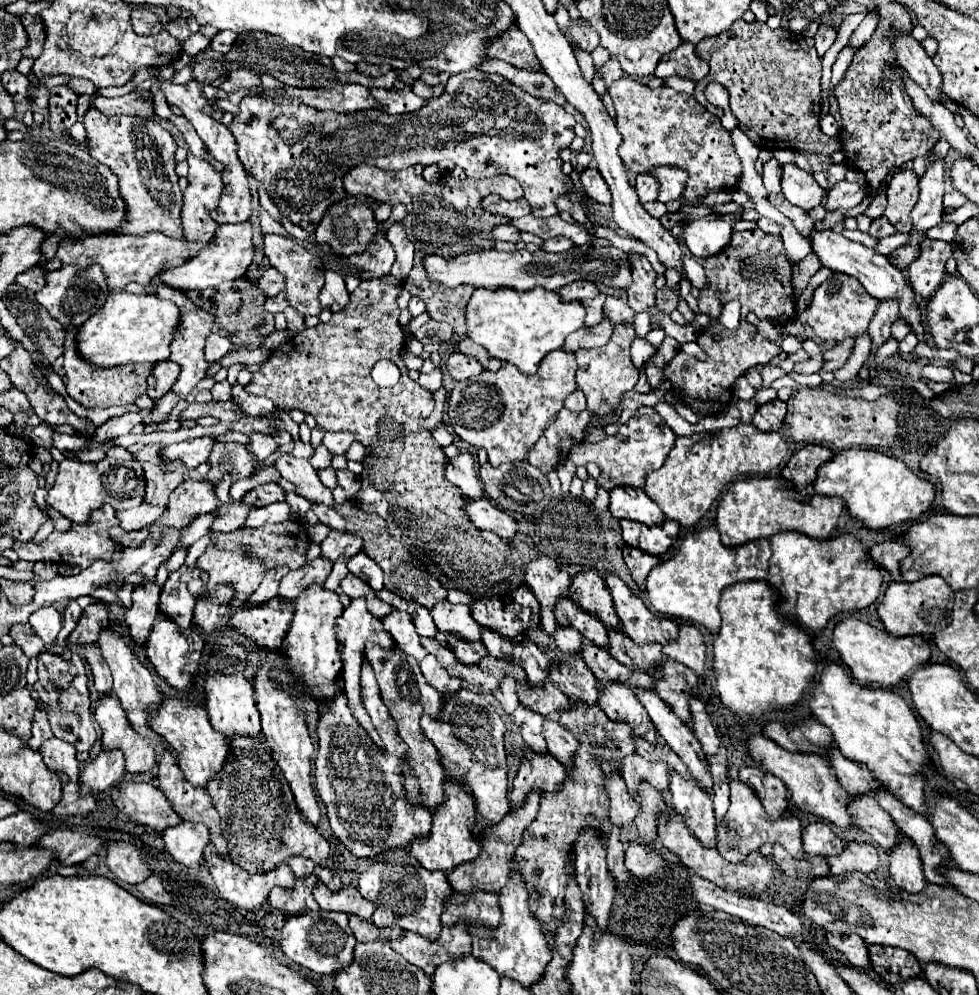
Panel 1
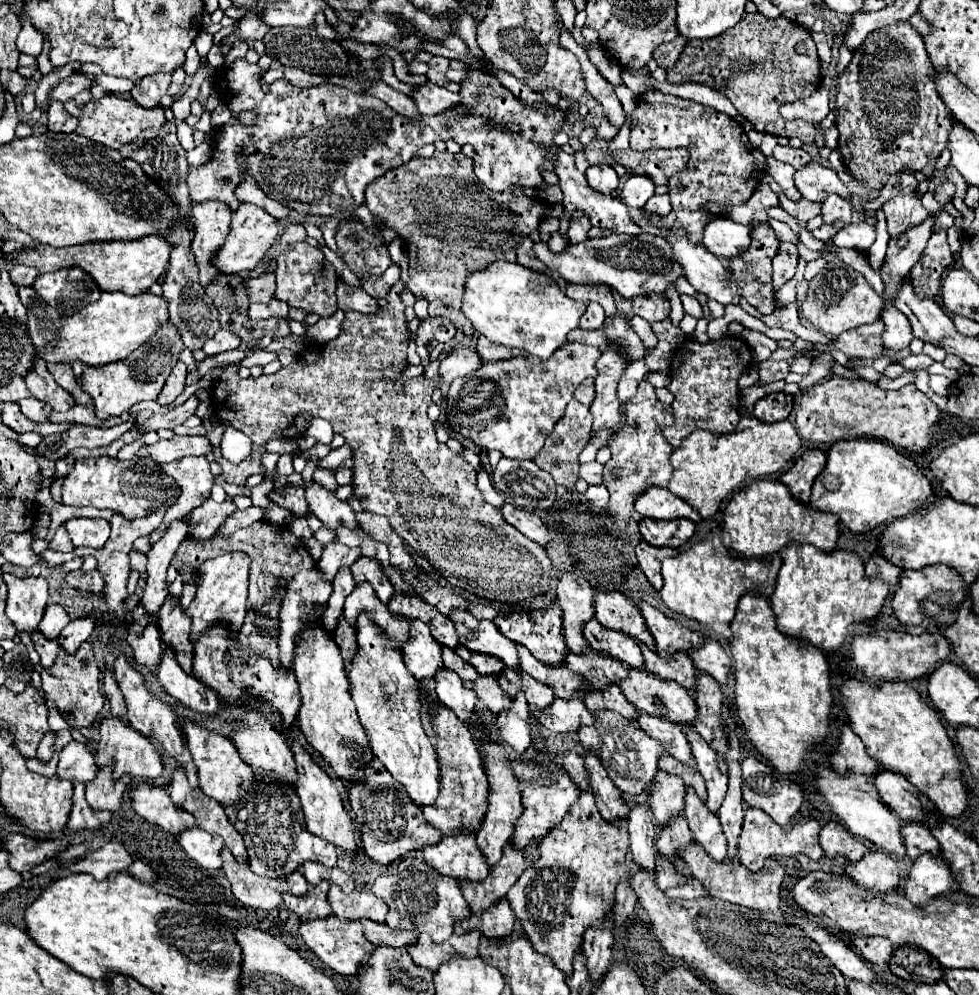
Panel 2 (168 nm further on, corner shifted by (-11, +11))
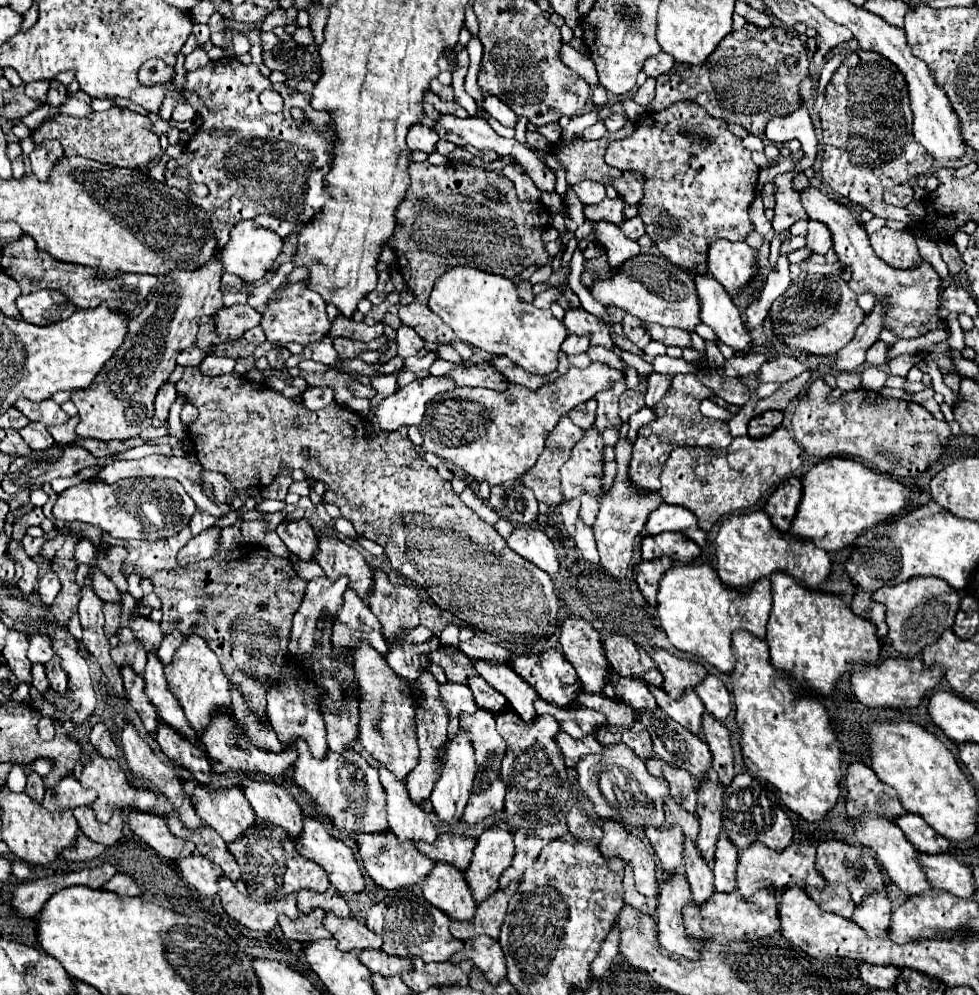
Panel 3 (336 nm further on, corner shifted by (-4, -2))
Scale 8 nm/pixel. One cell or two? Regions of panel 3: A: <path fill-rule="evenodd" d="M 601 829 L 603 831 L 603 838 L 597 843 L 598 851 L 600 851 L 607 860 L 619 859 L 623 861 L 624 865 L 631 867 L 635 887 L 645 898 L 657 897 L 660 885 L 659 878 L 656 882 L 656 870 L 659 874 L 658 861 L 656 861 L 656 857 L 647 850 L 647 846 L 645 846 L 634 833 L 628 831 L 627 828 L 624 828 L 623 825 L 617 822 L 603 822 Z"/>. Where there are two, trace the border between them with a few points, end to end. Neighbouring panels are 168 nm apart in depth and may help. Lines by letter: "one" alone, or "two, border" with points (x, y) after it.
A: one

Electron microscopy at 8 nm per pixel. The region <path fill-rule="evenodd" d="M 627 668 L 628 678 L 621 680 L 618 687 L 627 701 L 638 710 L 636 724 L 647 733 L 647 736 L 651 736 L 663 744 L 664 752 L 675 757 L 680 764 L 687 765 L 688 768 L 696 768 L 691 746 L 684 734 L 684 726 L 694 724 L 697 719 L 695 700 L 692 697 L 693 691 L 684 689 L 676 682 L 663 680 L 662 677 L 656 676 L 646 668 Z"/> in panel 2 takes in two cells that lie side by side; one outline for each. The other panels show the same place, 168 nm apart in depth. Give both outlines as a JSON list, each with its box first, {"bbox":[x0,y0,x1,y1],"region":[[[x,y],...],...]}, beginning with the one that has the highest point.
[{"bbox":[618,668,697,726],"region":[[[628,668],[628,678],[618,683],[620,691],[627,701],[631,702],[638,711],[649,713],[651,716],[664,717],[664,720],[676,722],[683,726],[694,724],[697,719],[696,705],[693,691],[684,689],[683,686],[670,680],[663,680],[662,677],[656,676],[655,673],[643,669]]]},{"bbox":[636,711,696,768],"region":[[[638,711],[636,724],[640,729],[643,729],[643,732],[647,733],[647,736],[651,736],[663,744],[664,752],[675,757],[675,760],[680,761],[680,764],[687,765],[688,768],[696,768],[692,749],[684,734],[682,724],[664,720],[664,717],[651,716],[643,711]]]}]

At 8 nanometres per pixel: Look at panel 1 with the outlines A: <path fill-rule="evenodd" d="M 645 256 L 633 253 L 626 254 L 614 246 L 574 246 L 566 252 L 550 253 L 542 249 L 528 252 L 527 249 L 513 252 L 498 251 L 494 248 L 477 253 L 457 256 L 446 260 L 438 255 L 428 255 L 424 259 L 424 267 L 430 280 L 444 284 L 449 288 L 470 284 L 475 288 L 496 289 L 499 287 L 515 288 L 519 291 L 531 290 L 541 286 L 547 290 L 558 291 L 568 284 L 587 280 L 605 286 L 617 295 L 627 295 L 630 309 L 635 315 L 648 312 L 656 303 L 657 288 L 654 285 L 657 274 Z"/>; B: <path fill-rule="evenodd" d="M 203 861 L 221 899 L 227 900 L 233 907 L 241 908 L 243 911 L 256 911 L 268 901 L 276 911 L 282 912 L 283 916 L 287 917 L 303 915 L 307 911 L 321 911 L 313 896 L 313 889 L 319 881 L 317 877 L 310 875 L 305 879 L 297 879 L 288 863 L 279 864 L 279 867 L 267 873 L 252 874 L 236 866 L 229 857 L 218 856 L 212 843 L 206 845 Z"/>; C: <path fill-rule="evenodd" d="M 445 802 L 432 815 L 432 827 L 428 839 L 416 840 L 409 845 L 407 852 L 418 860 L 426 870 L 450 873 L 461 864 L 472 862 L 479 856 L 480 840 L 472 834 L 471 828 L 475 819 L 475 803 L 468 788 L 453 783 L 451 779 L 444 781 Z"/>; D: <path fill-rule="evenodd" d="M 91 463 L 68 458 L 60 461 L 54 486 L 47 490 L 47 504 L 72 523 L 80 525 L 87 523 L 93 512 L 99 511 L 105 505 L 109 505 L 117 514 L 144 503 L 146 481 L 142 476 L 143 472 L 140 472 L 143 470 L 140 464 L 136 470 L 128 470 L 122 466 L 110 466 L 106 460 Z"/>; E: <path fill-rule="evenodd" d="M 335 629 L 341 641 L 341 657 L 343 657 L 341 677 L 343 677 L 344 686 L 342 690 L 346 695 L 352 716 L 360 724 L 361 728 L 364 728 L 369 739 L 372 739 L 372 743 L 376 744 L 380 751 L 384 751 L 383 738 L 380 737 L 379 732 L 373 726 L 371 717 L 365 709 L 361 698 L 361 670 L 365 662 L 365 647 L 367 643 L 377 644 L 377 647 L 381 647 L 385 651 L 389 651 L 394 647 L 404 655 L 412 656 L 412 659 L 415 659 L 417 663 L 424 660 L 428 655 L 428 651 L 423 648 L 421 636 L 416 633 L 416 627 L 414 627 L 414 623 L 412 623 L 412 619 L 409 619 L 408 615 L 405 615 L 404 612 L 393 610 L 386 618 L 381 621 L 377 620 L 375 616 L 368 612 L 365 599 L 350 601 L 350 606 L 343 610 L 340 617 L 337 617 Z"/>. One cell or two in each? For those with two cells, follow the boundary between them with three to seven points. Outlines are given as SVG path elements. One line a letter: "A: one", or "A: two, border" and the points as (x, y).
A: two, border (631, 255), (631, 284), (626, 293)
B: two, border (296, 878), (293, 887), (289, 891), (276, 886), (267, 896), (267, 900)
C: one
D: one
E: two, border (381, 620), (381, 627), (391, 637), (393, 646)

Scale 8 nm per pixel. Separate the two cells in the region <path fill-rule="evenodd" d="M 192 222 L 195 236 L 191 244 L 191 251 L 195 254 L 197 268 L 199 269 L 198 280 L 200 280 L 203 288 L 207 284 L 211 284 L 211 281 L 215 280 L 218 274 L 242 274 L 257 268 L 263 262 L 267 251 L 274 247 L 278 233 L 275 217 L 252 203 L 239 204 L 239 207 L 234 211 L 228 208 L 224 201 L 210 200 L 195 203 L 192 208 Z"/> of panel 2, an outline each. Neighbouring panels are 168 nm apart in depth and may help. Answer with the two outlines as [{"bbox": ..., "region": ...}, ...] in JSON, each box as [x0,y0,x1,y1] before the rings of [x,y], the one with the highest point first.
[{"bbox":[191,201,232,288],"region":[[[202,201],[193,205],[192,222],[195,236],[191,251],[195,254],[199,269],[198,280],[203,288],[218,276],[218,269],[210,265],[210,259],[229,233],[232,212],[224,201]]]},{"bbox":[210,203,278,274],"region":[[[252,203],[239,204],[231,213],[229,233],[221,247],[210,259],[210,265],[218,269],[218,274],[242,274],[257,268],[263,262],[267,251],[274,247],[278,226],[275,217]]]}]

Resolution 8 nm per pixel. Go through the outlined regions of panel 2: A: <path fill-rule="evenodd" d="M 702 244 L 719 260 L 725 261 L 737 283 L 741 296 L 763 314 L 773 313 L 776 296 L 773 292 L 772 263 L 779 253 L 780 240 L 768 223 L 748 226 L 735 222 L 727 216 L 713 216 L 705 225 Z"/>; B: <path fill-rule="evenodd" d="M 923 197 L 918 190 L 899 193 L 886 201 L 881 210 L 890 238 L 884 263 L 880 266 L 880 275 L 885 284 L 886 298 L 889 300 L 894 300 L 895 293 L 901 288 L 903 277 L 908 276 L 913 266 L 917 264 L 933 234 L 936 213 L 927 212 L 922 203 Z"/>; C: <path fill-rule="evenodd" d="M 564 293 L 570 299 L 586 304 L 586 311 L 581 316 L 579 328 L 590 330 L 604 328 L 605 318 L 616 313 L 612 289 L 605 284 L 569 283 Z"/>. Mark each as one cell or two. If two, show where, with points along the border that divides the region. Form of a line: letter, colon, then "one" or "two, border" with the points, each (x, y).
A: two, border (752, 226), (748, 247), (726, 262)
B: two, border (928, 213), (920, 224), (908, 228), (898, 236), (890, 237)
C: two, border (586, 304), (594, 300), (602, 308), (606, 316)

